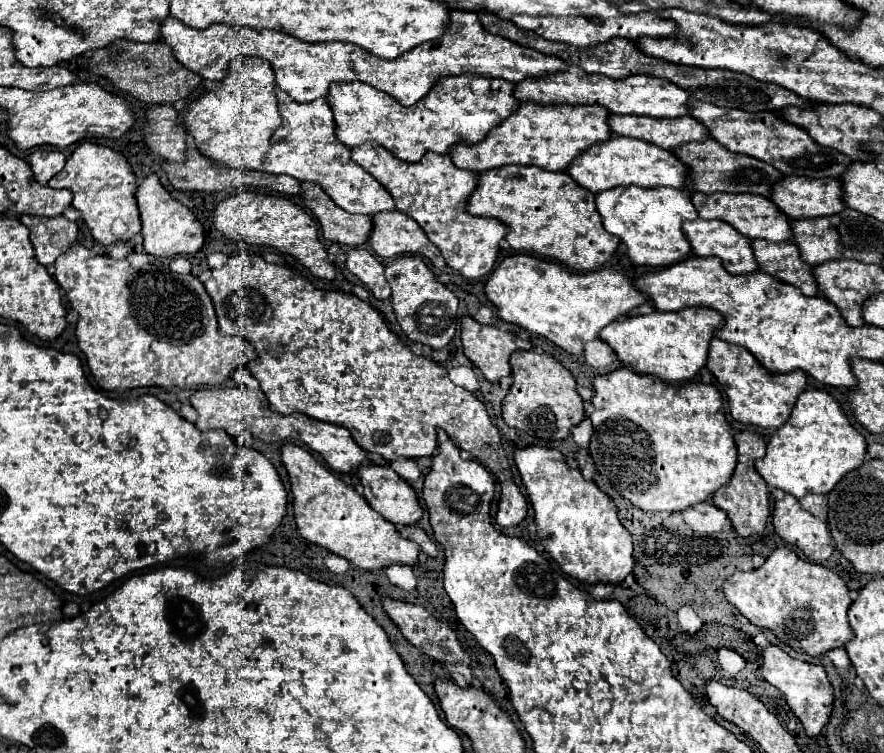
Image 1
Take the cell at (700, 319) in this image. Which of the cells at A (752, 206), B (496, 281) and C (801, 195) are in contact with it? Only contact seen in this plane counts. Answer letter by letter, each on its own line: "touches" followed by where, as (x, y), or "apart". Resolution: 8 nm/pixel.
A: apart
B: touches (609, 324)
C: apart

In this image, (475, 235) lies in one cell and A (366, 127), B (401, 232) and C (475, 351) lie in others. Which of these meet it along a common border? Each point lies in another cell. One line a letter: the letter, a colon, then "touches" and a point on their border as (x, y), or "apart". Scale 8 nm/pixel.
A: touches (396, 155)
B: touches (426, 235)
C: apart

